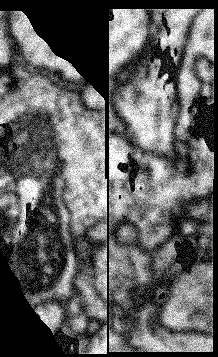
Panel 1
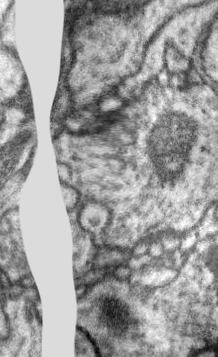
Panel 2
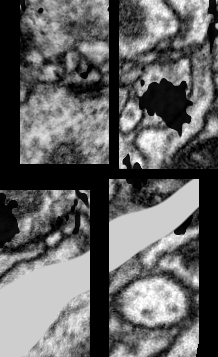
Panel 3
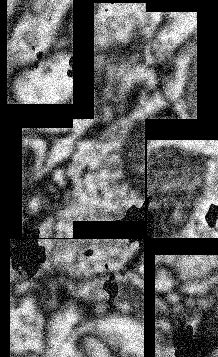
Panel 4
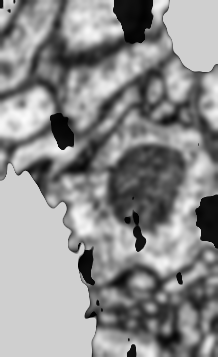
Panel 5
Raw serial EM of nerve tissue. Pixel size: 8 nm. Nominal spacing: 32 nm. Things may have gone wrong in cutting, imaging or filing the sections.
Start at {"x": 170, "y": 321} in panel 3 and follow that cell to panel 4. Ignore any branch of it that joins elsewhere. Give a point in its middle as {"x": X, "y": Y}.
{"x": 50, "y": 83}

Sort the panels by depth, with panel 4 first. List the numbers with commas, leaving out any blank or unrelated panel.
4, 5, 1, 2, 3

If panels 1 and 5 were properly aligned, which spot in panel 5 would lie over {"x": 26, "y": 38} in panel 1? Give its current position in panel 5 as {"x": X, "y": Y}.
{"x": 208, "y": 92}

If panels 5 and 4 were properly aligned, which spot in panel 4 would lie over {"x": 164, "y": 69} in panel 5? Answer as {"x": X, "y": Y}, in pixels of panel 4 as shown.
{"x": 159, "y": 65}

